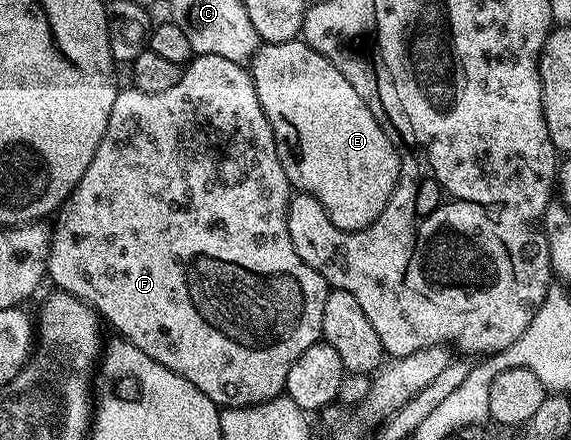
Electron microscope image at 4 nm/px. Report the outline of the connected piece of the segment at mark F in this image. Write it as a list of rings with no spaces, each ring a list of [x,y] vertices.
[[[197,54],[191,62],[183,67],[178,84],[174,84],[174,88],[168,89],[167,92],[154,92],[151,94],[150,92],[138,92],[131,89],[117,93],[114,108],[110,108],[110,120],[106,124],[106,132],[94,152],[94,160],[90,160],[82,180],[78,180],[78,184],[72,190],[72,195],[68,197],[68,201],[60,207],[55,215],[56,226],[54,225],[51,229],[52,244],[48,249],[47,277],[50,282],[52,278],[53,284],[56,285],[53,287],[56,287],[59,291],[73,294],[76,298],[81,298],[83,302],[87,302],[93,310],[103,316],[107,325],[109,322],[120,333],[118,335],[123,341],[134,344],[142,352],[146,352],[146,356],[150,356],[154,360],[158,360],[158,364],[170,368],[170,372],[190,380],[190,384],[194,384],[194,388],[206,392],[206,396],[210,396],[210,400],[214,400],[217,406],[231,408],[233,406],[256,406],[259,402],[269,402],[271,398],[281,397],[285,393],[284,385],[286,384],[286,378],[290,376],[290,368],[294,364],[294,360],[298,360],[298,356],[302,356],[302,352],[306,352],[306,348],[310,348],[315,342],[321,341],[322,312],[326,312],[326,300],[330,289],[328,281],[318,272],[314,272],[314,268],[310,268],[310,264],[306,264],[302,260],[302,256],[298,256],[298,252],[294,252],[294,240],[290,240],[290,232],[288,231],[289,197],[288,177],[280,163],[280,157],[276,151],[274,132],[270,128],[270,120],[258,100],[258,92],[256,91],[256,85],[252,82],[251,73],[241,63],[234,60],[225,60],[223,56]]]

